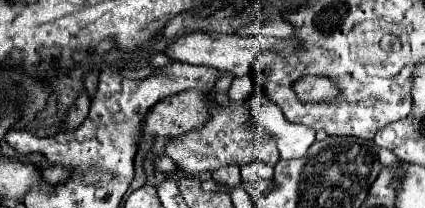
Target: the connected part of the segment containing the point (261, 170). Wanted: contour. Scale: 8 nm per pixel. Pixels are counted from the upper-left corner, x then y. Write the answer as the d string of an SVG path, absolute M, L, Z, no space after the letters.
M253 161L241 167L241 179L245 181L269 181L273 179L273 165L263 161Z

